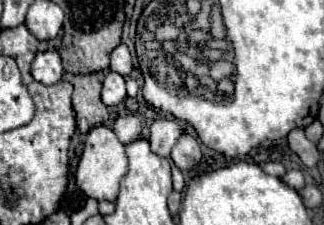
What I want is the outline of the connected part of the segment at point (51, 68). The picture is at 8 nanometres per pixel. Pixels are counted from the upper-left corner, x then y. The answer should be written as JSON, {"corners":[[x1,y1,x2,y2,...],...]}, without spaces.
{"corners":[[48,50,48,52,36,54,36,58,32,62,32,76,38,82,56,84,56,82,60,82,62,74,64,74,62,62,60,62,60,54,56,50]]}

